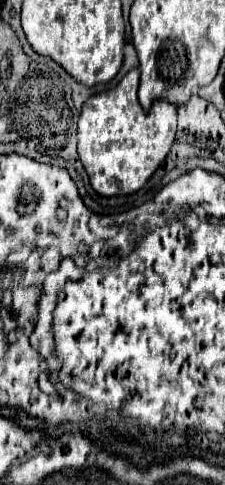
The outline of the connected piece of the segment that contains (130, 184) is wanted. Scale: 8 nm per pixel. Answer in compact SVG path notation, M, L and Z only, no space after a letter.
M131 69L113 89L89 97L91 111L81 111L77 123L79 157L89 175L91 187L105 197L129 195L145 185L153 171L167 157L175 139L177 109L157 99L145 113L137 101L139 69Z

